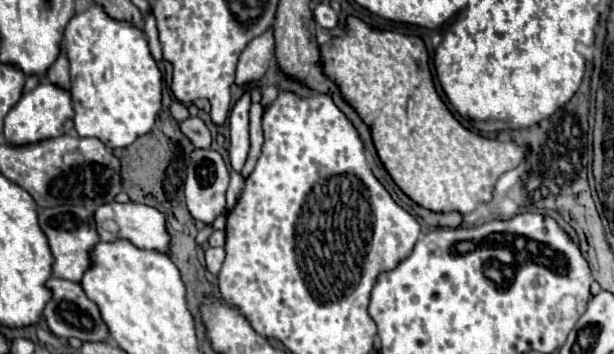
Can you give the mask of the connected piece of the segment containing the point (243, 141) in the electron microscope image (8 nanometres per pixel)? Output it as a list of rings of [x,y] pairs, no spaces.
[[[243,93],[243,97],[237,101],[229,115],[229,163],[233,171],[241,171],[249,153],[249,107],[251,99],[249,93]]]

